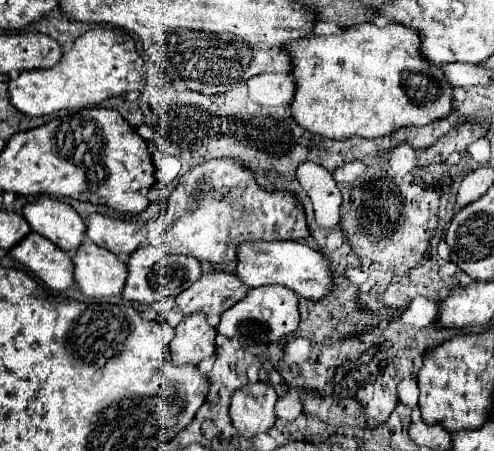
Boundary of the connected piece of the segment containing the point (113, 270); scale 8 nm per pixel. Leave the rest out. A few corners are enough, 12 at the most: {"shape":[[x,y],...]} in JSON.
{"shape":[[83,243],[73,257],[75,283],[87,297],[119,295],[127,265]]}

